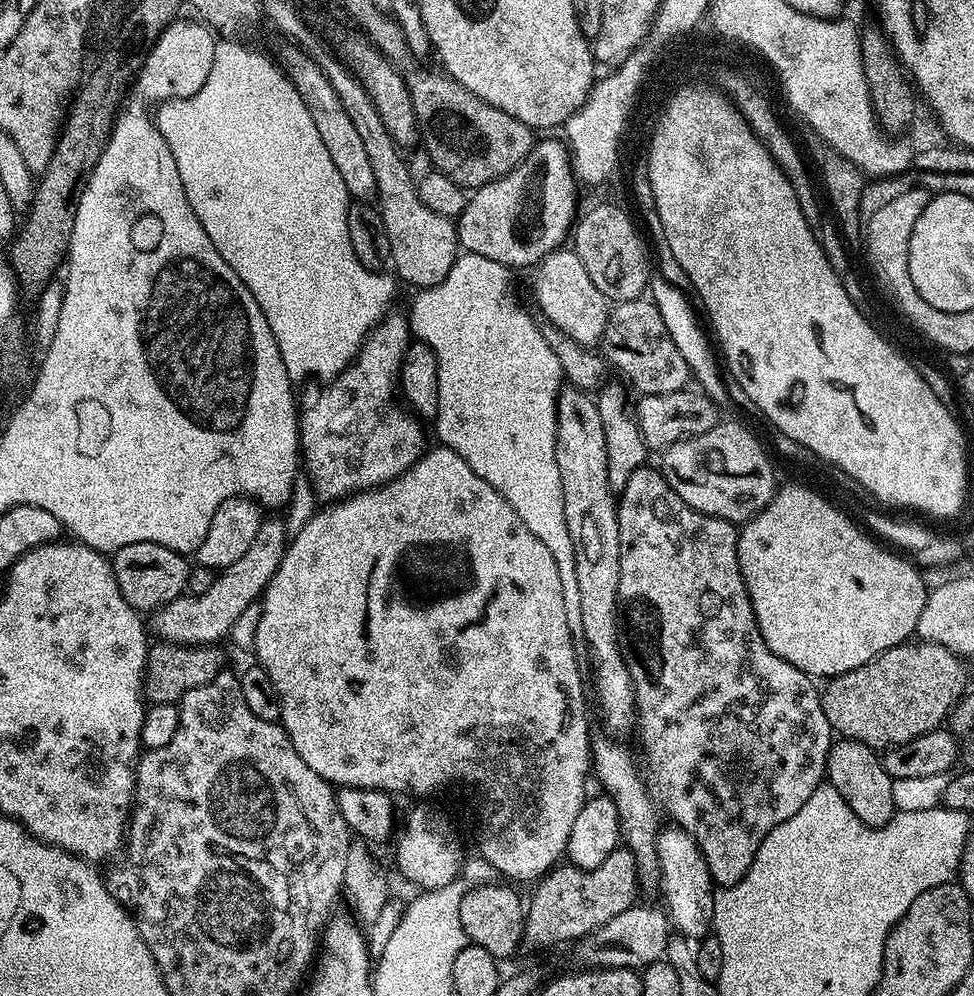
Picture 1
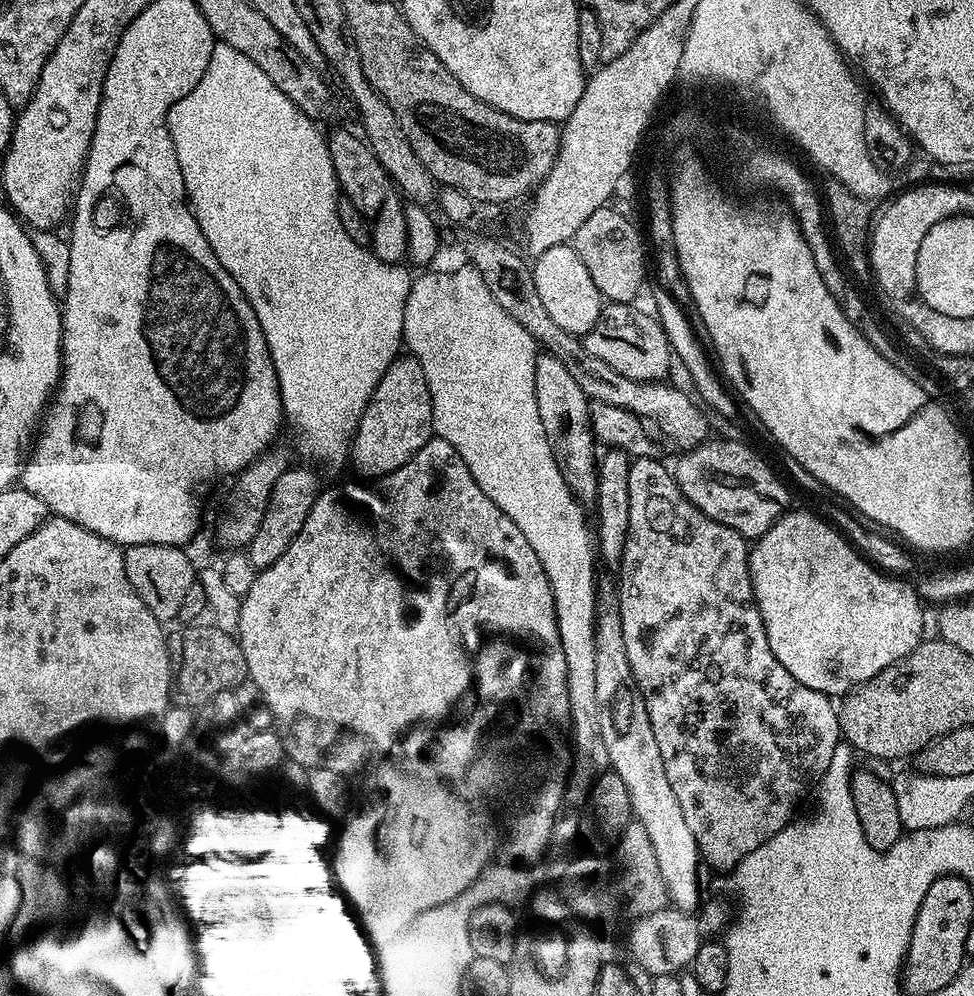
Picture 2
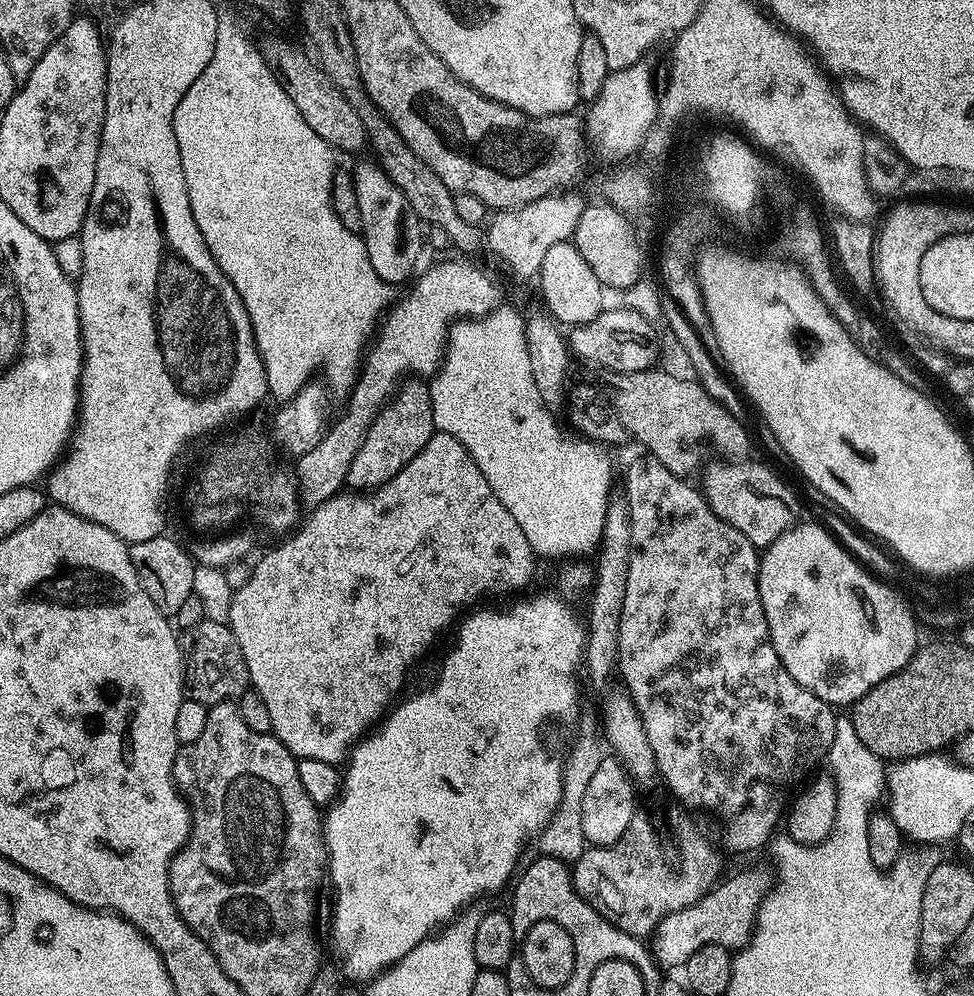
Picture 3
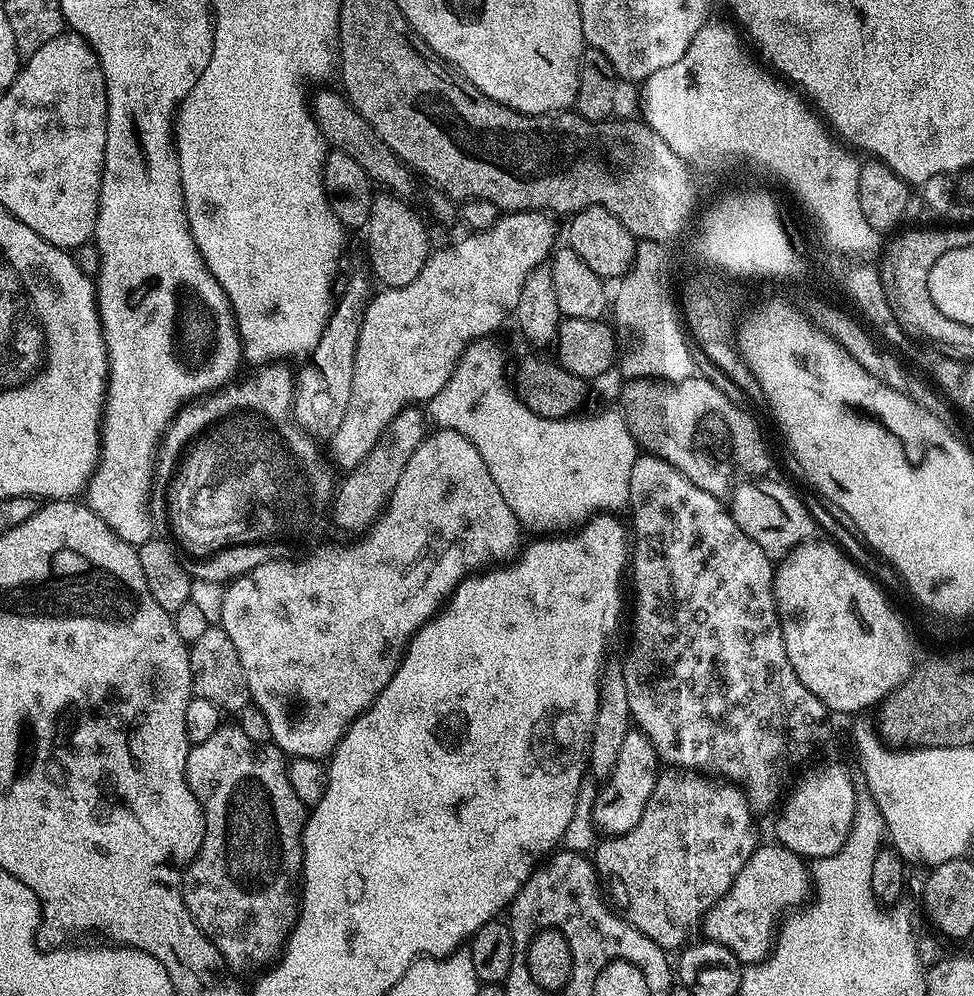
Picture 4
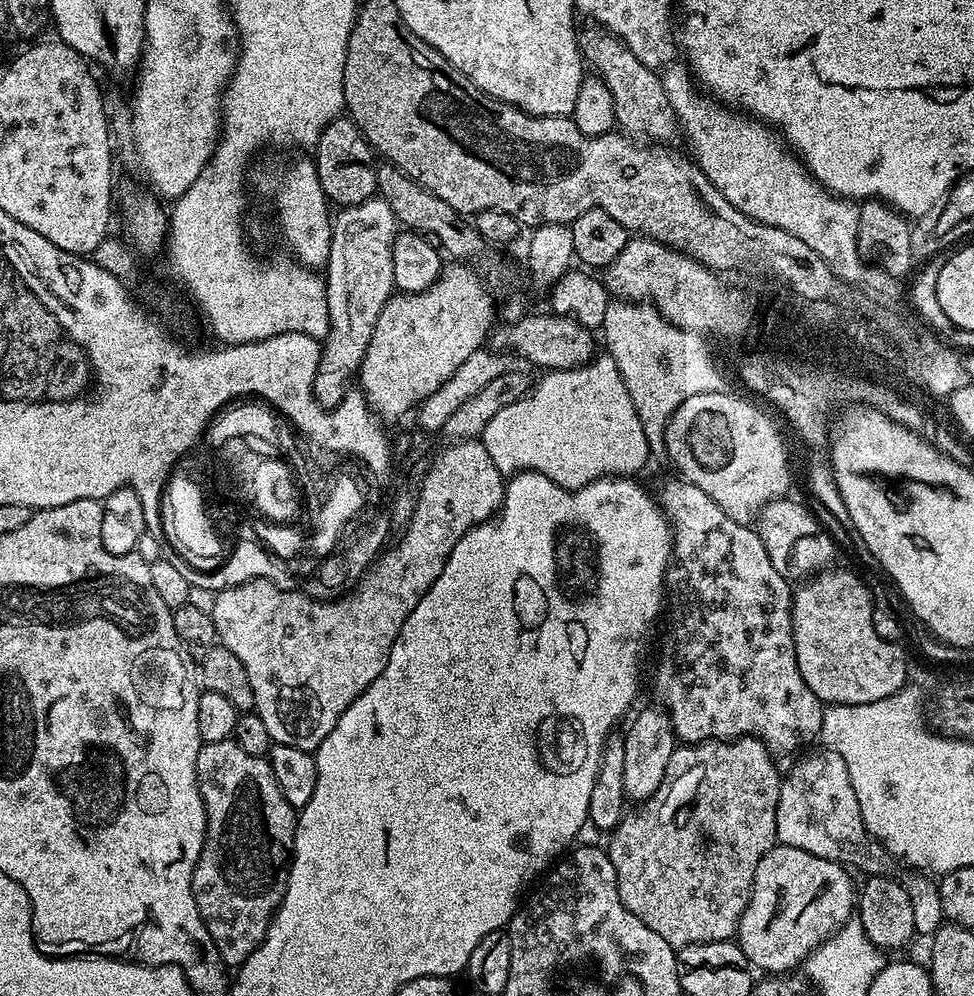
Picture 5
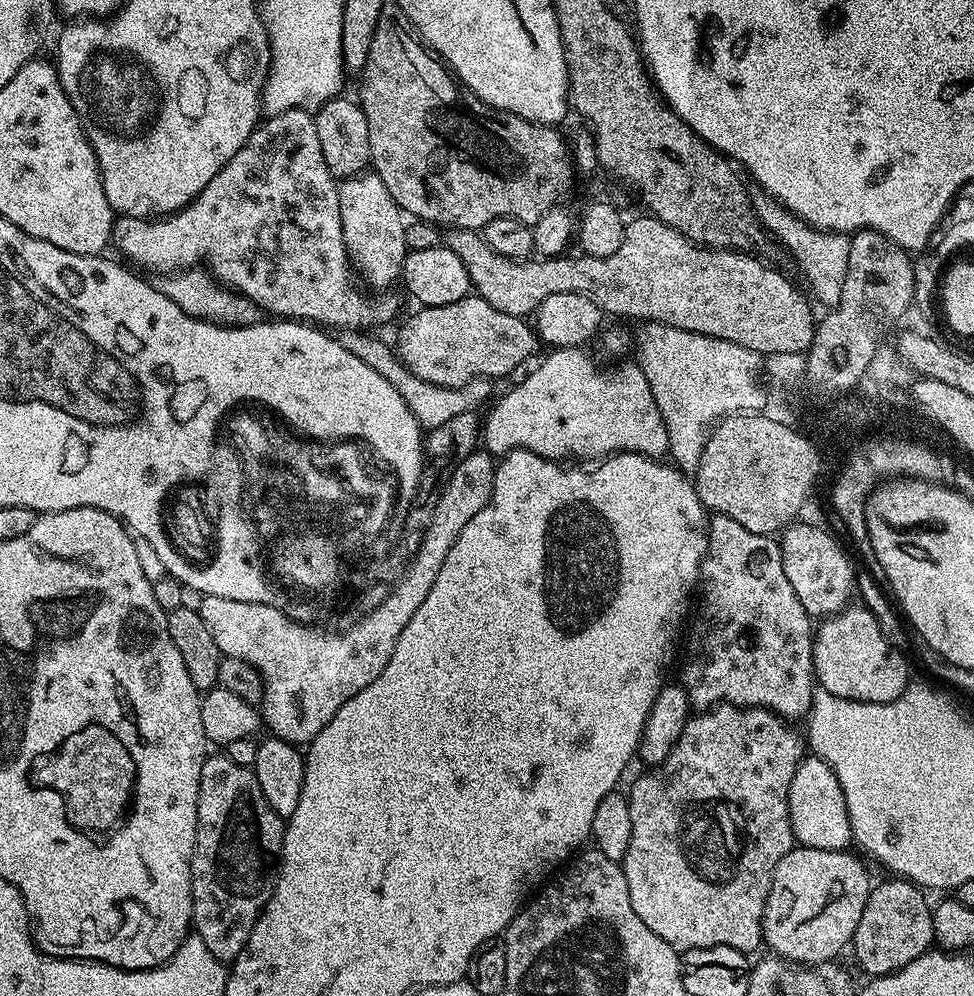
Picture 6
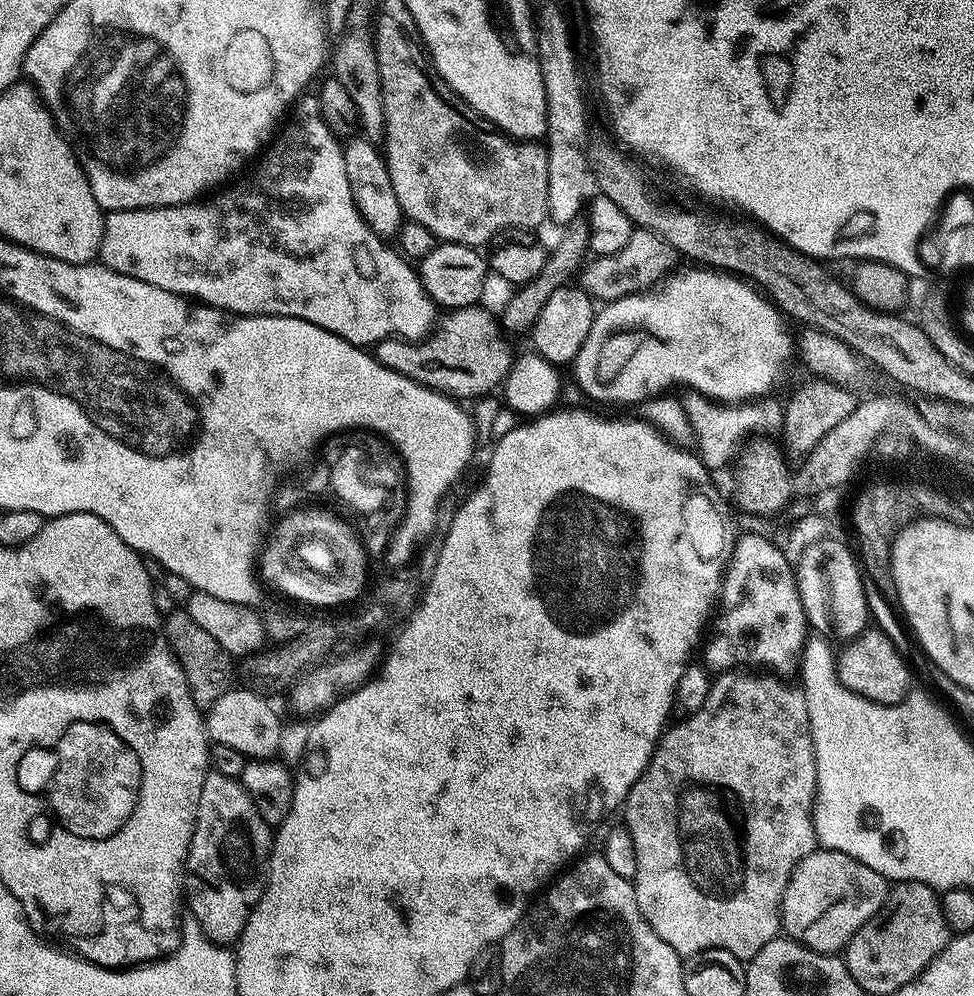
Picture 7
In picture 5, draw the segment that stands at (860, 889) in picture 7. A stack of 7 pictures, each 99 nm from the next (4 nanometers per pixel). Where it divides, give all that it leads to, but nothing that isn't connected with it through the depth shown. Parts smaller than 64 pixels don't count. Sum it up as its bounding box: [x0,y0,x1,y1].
[738,843,858,974]

